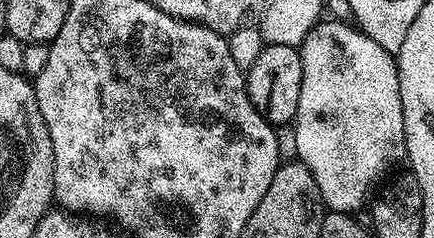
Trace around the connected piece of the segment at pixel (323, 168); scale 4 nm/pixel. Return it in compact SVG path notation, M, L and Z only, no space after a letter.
M331 18L321 19L313 26L298 49L302 82L294 119L296 155L300 163L310 170L310 174L314 174L314 182L318 182L325 209L359 213L359 208L369 203L377 185L389 175L387 172L399 160L405 159L408 150L404 141L402 94L396 56L382 50L382 46L378 46L378 42L374 42L374 38L370 38L359 27Z

